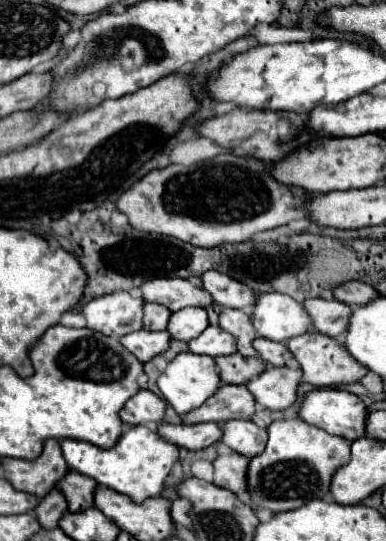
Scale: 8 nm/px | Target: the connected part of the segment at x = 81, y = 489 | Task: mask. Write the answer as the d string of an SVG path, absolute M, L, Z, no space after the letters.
M69 473L57 485L57 489L61 489L61 493L65 493L65 499L69 501L69 511L73 511L73 513L95 507L93 493L95 493L97 485L91 477L83 477L81 473Z

